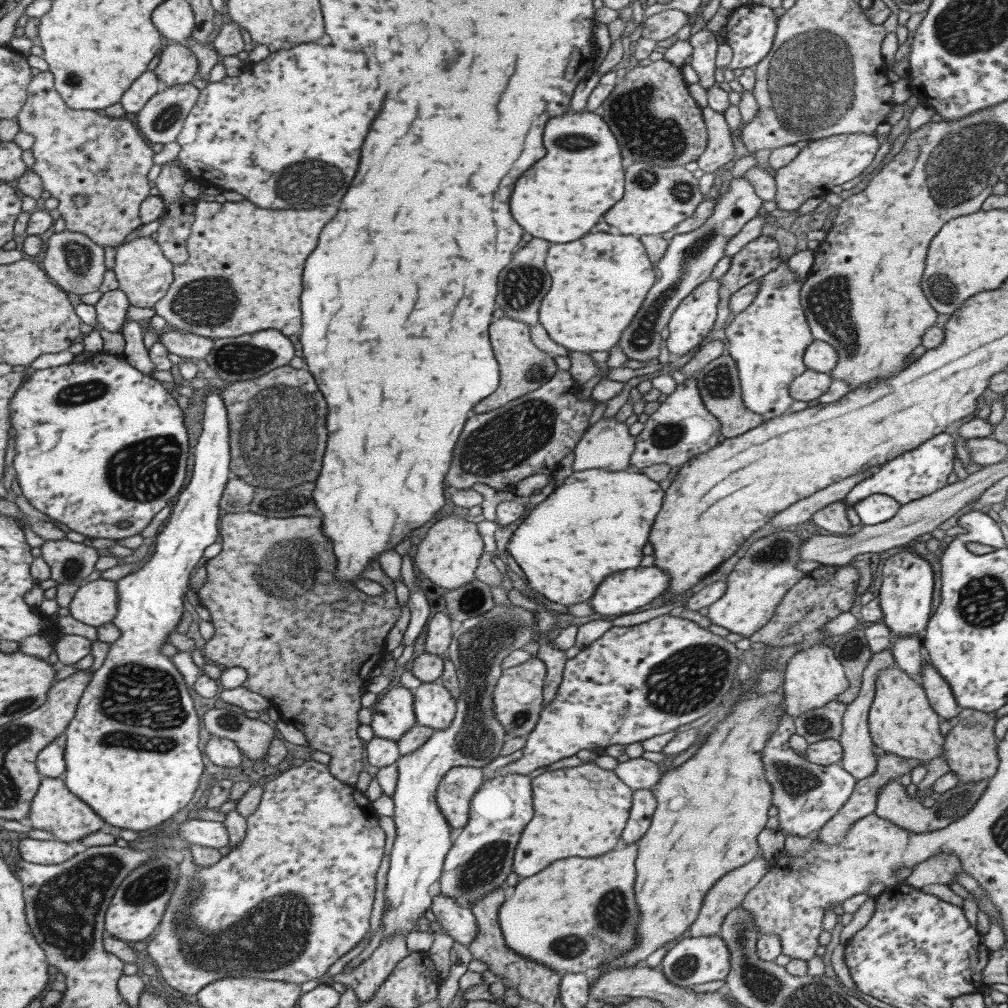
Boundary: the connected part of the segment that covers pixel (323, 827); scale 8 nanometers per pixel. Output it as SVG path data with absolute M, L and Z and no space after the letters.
M313 758L263 781L260 801L255 810L247 816L244 837L236 847L230 848L230 851L215 864L205 868L199 868L193 862L189 846L180 850L183 858L178 864L179 874L175 888L167 901L160 923L156 926L157 930L153 932L153 938L145 946L145 952L151 962L156 964L156 970L167 986L183 995L197 995L201 988L207 987L207 984L225 977L263 978L263 980L279 980L300 986L304 982L324 975L327 968L335 964L337 958L347 954L365 937L365 932L369 928L368 918L373 904L375 872L379 868L383 856L383 844L385 844L385 834L377 825L377 820L378 814L372 802L359 789L339 782L328 772L327 766Z

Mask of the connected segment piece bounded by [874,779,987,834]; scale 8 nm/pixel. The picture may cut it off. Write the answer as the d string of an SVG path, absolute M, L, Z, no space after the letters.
M899 779L887 781L876 794L874 813L878 817L896 824L899 828L915 834L939 830L963 816L978 801L986 784L985 779L969 784L958 782L947 792L940 793L940 797L931 807L925 808L921 806L921 801L918 798L911 798L905 793L905 787L899 783Z

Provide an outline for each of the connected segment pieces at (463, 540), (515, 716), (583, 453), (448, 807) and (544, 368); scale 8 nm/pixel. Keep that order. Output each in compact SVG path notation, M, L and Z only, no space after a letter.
M451 514L435 522L425 537L416 542L414 547L416 547L415 556L412 558L414 567L435 586L445 590L453 590L471 582L479 558L485 550L485 544L477 533L477 524L465 521L459 514L457 516Z
M535 656L517 666L503 669L501 674L491 692L494 719L503 727L506 738L526 736L538 721L542 709L545 665Z
M601 417L581 435L573 451L572 472L604 468L609 472L625 470L634 449L634 436L629 435L623 422L616 422L614 417Z
M455 767L443 774L434 797L449 828L461 828L467 822L469 803L483 783L482 777L482 770L474 767Z
M510 317L499 318L489 326L489 342L493 356L498 364L498 383L496 389L487 396L487 400L481 400L471 412L481 414L503 406L510 400L515 400L518 396L523 396L526 392L531 392L547 382L557 367L553 357L541 351L531 343L529 328L526 324L513 320Z

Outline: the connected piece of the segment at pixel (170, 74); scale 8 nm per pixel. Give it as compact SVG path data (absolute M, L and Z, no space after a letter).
M169 43L158 56L159 62L152 71L162 87L190 83L196 77L199 61L180 43Z

